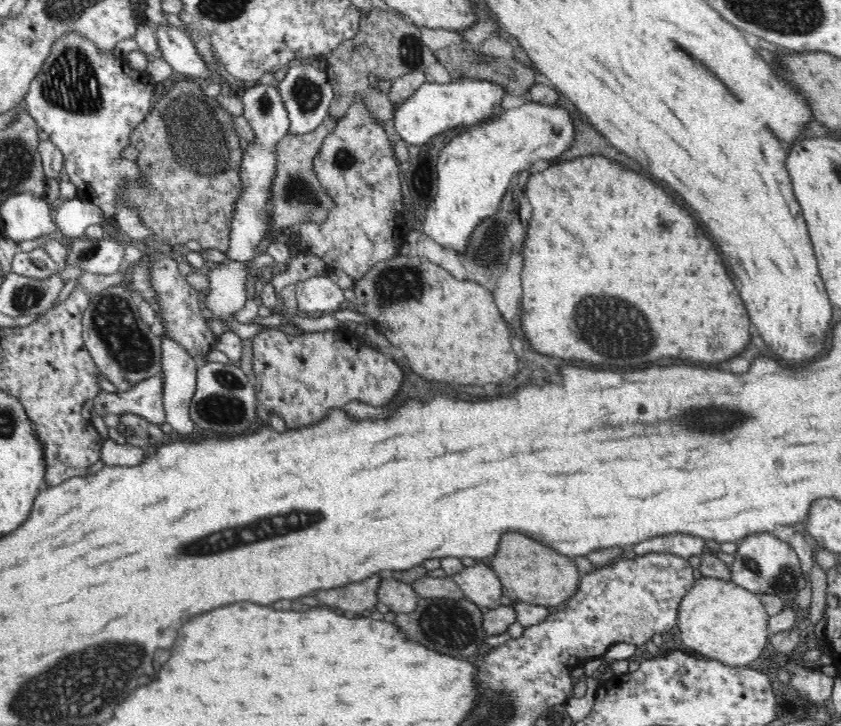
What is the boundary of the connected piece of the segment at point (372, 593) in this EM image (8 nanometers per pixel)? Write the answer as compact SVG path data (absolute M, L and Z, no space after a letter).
M372 576L366 582L354 582L342 588L334 588L338 598L340 598L340 606L330 606L332 610L340 610L344 614L364 614L366 610L376 614L376 604L378 600L378 590L384 582L384 576Z

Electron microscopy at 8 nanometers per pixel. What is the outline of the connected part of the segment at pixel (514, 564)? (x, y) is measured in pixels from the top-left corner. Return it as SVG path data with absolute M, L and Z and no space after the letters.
M518 532L502 534L500 550L488 560L488 564L500 576L502 586L510 590L516 600L528 602L532 606L544 606L548 610L568 604L580 586L580 574L572 558L562 556L542 542L536 542Z

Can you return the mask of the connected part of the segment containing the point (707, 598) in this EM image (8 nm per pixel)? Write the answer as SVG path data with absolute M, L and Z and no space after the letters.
M702 578L702 580L698 580L696 588L692 584L692 590L686 592L686 596L682 598L682 602L678 606L678 628L680 628L680 636L682 636L684 644L696 656L712 658L712 660L722 662L732 668L752 670L754 664L762 656L768 656L768 650L770 650L768 648L770 646L768 622L770 622L770 616L756 594L752 594L750 590L744 590L742 586L738 586L734 582L724 582L724 580L716 580L716 578Z

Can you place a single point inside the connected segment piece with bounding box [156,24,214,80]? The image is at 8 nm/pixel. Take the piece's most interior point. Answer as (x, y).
(177, 49)

